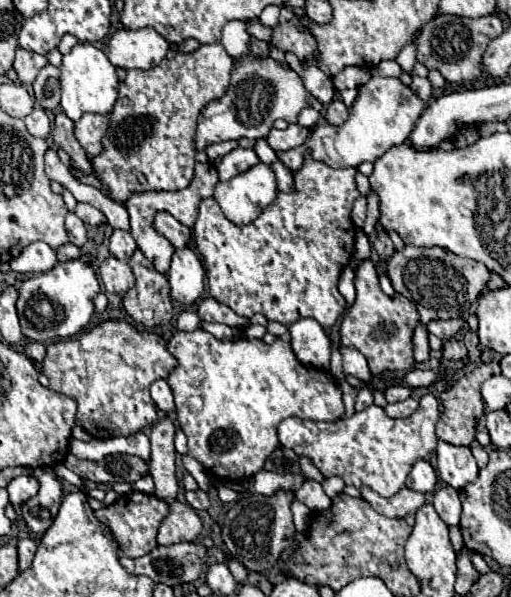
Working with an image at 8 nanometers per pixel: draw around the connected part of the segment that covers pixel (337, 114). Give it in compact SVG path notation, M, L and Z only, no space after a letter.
M331 100L331 104L327 106L327 112L325 112L325 120L327 120L329 124L341 126L347 118L349 118L347 106L345 106L341 100Z

